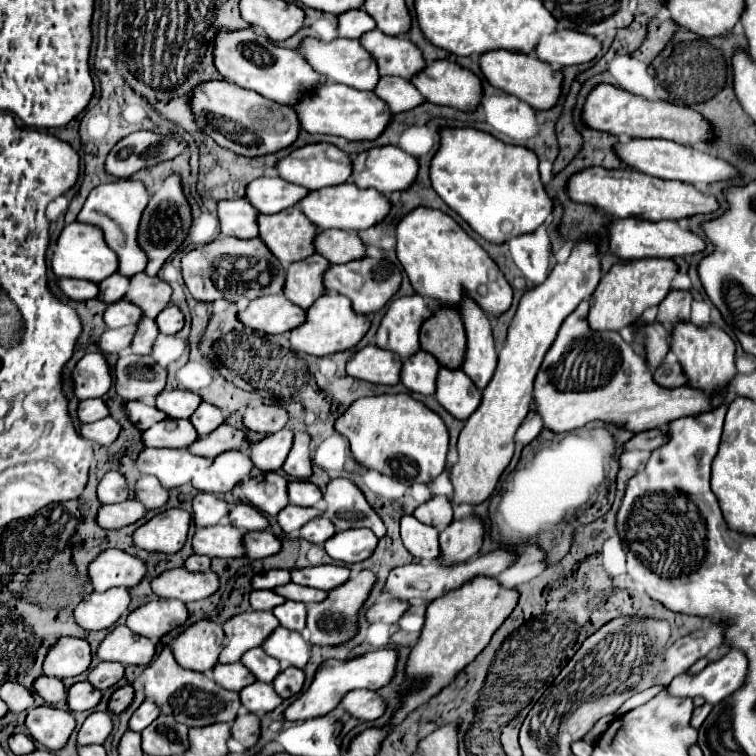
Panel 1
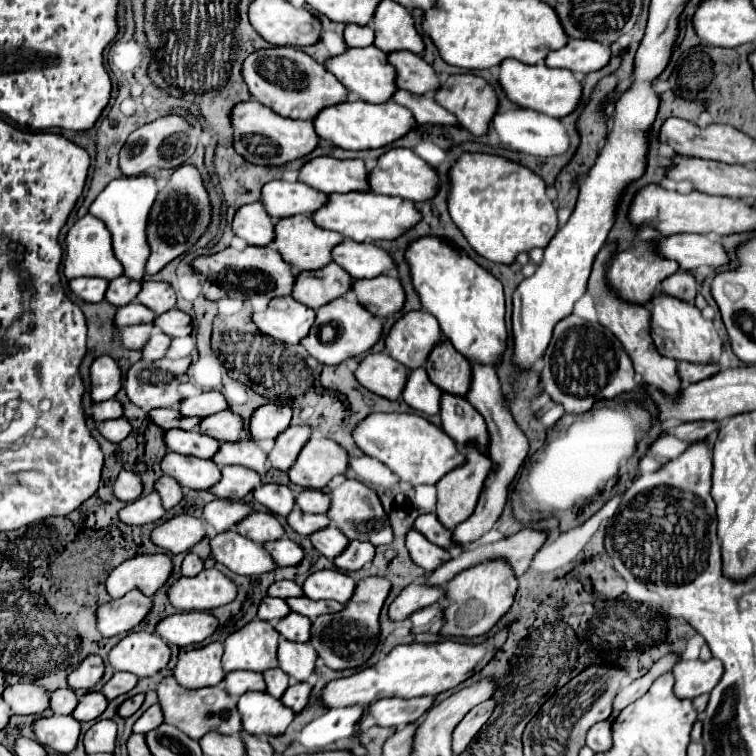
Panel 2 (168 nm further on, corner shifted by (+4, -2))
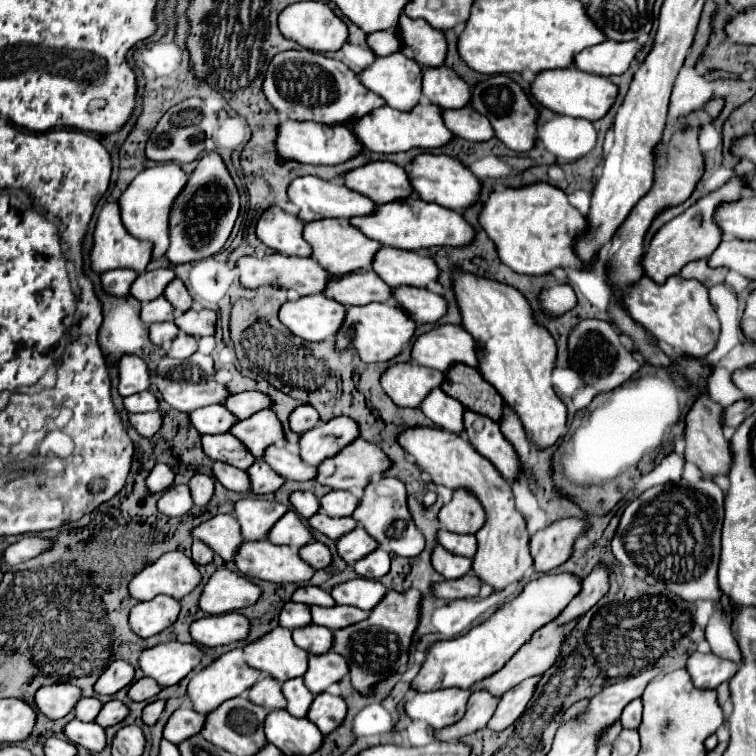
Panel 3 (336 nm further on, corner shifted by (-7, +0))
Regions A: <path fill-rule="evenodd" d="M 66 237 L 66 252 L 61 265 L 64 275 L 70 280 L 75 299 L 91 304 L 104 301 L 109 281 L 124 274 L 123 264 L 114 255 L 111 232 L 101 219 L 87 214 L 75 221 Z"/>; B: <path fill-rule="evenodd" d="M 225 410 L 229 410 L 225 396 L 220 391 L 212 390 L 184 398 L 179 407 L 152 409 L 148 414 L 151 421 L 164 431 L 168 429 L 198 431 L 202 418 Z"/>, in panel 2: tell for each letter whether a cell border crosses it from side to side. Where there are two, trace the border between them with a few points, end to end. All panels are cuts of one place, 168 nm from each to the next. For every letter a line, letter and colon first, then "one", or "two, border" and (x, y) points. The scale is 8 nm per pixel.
A: two, border (70, 280), (78, 276), (101, 276), (108, 281)
B: two, border (179, 407), (178, 409), (181, 413), (188, 416), (198, 415), (201, 418)

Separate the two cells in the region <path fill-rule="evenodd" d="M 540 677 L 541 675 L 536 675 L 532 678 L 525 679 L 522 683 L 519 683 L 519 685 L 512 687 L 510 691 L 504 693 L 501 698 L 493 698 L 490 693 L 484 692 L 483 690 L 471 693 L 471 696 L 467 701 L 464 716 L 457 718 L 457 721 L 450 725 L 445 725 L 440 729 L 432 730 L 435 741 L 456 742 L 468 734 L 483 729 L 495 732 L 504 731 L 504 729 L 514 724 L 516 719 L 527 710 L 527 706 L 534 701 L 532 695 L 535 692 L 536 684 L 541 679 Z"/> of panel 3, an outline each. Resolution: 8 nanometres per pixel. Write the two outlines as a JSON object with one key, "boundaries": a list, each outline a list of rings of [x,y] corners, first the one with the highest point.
{"boundaries":[[[[536,675],[525,679],[504,693],[492,717],[489,718],[488,724],[485,725],[485,729],[499,732],[514,724],[516,719],[527,710],[527,706],[534,701],[532,695],[535,692],[536,684],[541,679],[540,677],[541,675]]],[[[483,690],[471,693],[464,716],[457,718],[457,721],[450,725],[432,730],[435,741],[456,742],[468,734],[485,729],[499,702],[500,698],[493,698],[490,693]]]]}

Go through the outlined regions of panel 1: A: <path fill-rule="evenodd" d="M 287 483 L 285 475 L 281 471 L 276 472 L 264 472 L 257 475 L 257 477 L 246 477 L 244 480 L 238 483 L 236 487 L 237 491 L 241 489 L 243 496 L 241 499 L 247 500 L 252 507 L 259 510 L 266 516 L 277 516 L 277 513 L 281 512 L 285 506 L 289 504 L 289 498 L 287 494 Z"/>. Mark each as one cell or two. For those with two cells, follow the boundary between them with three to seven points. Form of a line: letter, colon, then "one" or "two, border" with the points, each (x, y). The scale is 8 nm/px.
A: one

